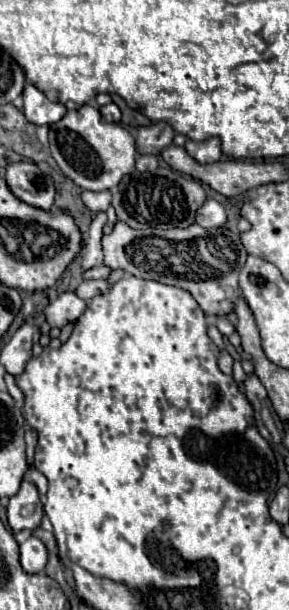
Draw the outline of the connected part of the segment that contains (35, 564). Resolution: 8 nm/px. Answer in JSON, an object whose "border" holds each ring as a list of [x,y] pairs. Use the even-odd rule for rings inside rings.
{"border":[[[31,536],[27,538],[23,544],[21,544],[21,568],[29,574],[37,574],[37,572],[43,572],[45,564],[47,564],[47,550],[45,550],[45,544]]]}

